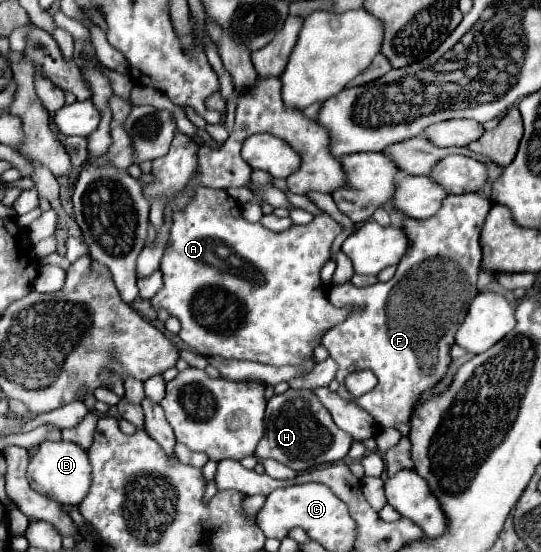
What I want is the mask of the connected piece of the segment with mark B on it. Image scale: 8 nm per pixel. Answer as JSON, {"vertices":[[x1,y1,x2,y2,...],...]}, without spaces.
{"vertices":[[42,441,36,449,36,455,32,455,32,459,30,459,30,465,26,469,26,479,38,487,34,491,38,491,40,495,54,499,56,503,60,503,64,507,76,507,88,495,90,481,92,481,88,455,82,447,78,447,74,443]]}

